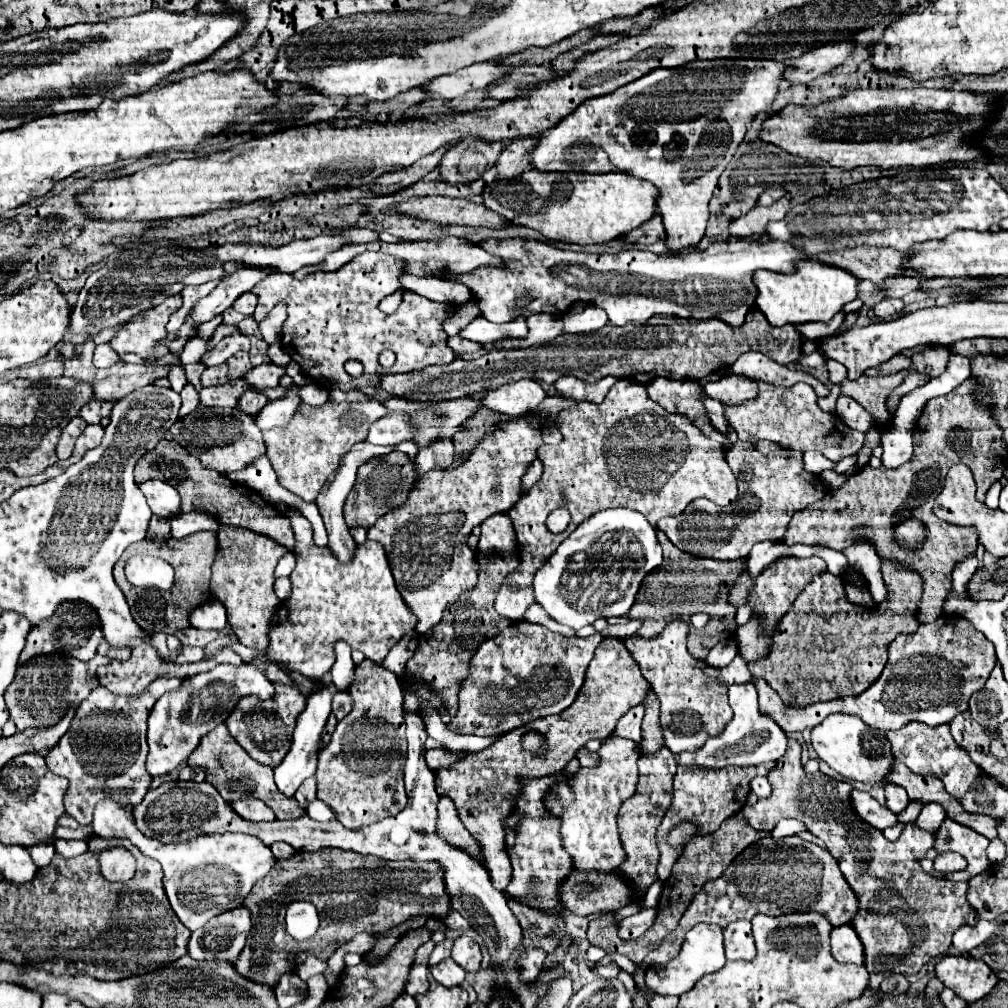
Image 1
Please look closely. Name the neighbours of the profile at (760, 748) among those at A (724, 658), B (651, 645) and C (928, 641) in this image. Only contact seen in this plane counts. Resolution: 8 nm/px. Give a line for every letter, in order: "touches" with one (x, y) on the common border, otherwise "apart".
A: apart
B: touches (726, 724)
C: touches (769, 717)

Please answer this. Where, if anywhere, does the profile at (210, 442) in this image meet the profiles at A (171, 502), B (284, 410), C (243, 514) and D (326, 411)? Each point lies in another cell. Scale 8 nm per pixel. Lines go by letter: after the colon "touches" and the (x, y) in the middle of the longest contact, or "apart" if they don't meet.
A: apart
B: touches (257, 423)
C: touches (203, 464)
D: touches (264, 442)

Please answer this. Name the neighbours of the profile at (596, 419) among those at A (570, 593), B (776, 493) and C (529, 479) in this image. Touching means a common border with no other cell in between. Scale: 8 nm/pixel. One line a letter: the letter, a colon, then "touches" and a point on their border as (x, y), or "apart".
A: touches (577, 527)
B: touches (733, 474)
C: touches (539, 477)

